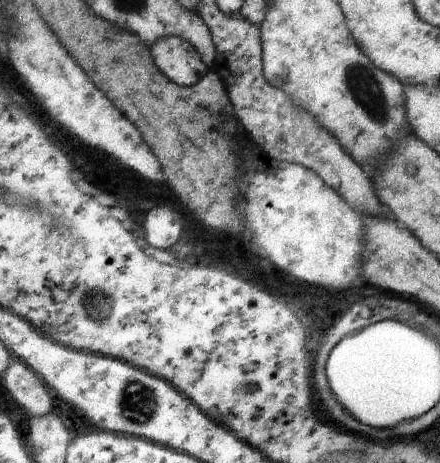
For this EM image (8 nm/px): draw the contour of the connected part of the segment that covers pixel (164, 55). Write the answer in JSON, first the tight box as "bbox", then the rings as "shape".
{"bbox":[149,36,209,86],"shape":[[[179,36],[159,38],[149,48],[155,67],[178,86],[194,86],[209,72],[195,48]]]}

